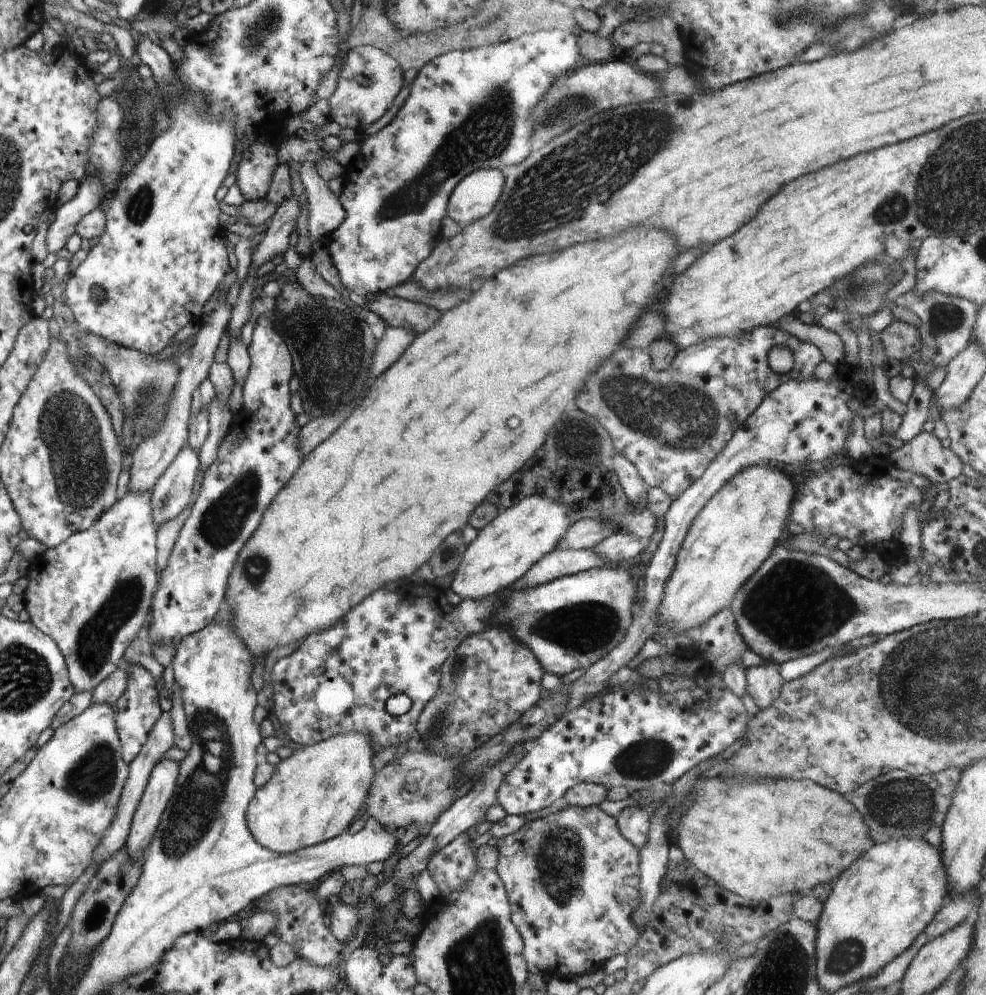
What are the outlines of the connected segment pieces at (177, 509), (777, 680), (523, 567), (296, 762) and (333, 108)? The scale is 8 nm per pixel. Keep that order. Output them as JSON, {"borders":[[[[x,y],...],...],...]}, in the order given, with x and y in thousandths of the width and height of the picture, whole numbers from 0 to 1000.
{"borders":[[[[187,447],[153,492],[155,520],[160,530],[178,521],[191,509],[201,472],[202,454]]],[[[774,664],[773,667],[761,669],[756,671],[757,691],[759,697],[763,699],[769,712],[779,712],[781,708],[785,708],[785,704],[791,699],[793,687],[795,683],[790,676],[790,667],[780,664]]],[[[554,498],[531,499],[519,511],[506,512],[505,519],[491,526],[483,542],[473,550],[454,591],[469,602],[496,602],[519,589],[542,566],[564,552],[578,527],[574,511]]],[[[348,736],[323,748],[307,751],[282,766],[275,784],[260,793],[259,802],[249,813],[249,830],[258,844],[280,858],[298,858],[306,852],[327,848],[353,835],[355,828],[367,819],[367,810],[371,808],[377,790],[380,756],[371,736]]],[[[375,45],[356,47],[345,69],[341,89],[332,99],[335,122],[345,125],[347,129],[372,129],[389,117],[409,84],[409,71],[401,55],[394,56]]]]}

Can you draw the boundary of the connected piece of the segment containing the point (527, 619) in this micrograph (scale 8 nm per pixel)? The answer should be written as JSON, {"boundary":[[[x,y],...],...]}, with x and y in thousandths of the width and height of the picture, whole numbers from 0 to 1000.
{"boundary":[[[615,569],[590,574],[580,579],[572,579],[533,593],[513,595],[515,603],[505,613],[505,619],[497,628],[509,628],[531,649],[542,655],[553,675],[572,680],[581,673],[598,671],[619,653],[623,653],[635,639],[641,627],[645,611],[646,584],[640,575],[631,569]]]}

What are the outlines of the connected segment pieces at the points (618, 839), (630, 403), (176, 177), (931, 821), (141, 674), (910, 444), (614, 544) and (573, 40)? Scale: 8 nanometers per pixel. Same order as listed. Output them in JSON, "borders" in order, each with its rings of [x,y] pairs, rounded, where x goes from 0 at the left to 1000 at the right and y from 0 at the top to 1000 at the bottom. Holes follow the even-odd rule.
{"borders":[[[[606,809],[599,811],[576,810],[567,816],[531,828],[523,836],[505,843],[502,849],[505,852],[503,876],[514,896],[519,927],[530,943],[530,962],[538,979],[547,981],[550,978],[555,978],[568,983],[585,983],[610,975],[614,971],[614,967],[625,959],[636,960],[639,953],[647,947],[651,933],[647,929],[643,929],[643,917],[649,913],[648,853],[631,840],[626,823],[617,819]]],[[[787,327],[767,329],[748,340],[720,340],[689,352],[680,370],[670,374],[663,374],[656,352],[629,348],[606,374],[598,378],[582,406],[617,433],[624,452],[642,466],[645,479],[650,479],[656,490],[669,490],[677,498],[688,498],[714,476],[744,433],[755,426],[781,393],[801,381],[828,382],[826,370],[835,363],[835,356],[826,346],[813,344]],[[787,348],[799,350],[805,356],[805,370],[799,376],[789,376],[779,366],[779,356]]],[[[144,34],[138,48],[142,63],[154,70],[158,86],[168,94],[168,113],[174,123],[166,135],[145,149],[125,179],[105,215],[105,235],[67,283],[65,297],[81,331],[120,348],[155,357],[162,356],[191,325],[205,322],[206,309],[235,270],[231,265],[227,233],[221,224],[224,211],[219,192],[231,177],[233,164],[239,156],[239,135],[233,121],[213,121],[209,117],[209,109],[205,109],[206,105],[185,84],[175,60],[163,48],[161,39]],[[95,288],[106,293],[105,302],[95,303],[92,297]]],[[[960,772],[949,778],[929,781],[917,774],[903,774],[877,786],[858,800],[872,818],[886,847],[898,847],[905,842],[936,842],[940,834],[955,830],[959,824],[975,774]]],[[[128,667],[128,670],[122,671],[130,677],[130,685],[127,690],[126,697],[120,702],[117,712],[116,727],[118,735],[122,738],[122,746],[124,752],[128,752],[128,768],[132,768],[136,762],[142,757],[145,748],[150,744],[150,738],[154,736],[158,724],[164,720],[162,712],[162,702],[158,693],[158,683],[154,681],[154,677],[142,667]]],[[[937,432],[922,443],[918,443],[915,449],[904,452],[903,458],[911,473],[918,472],[933,476],[950,488],[957,488],[962,482],[976,475],[976,463],[969,461],[967,452],[956,449],[948,437]]],[[[624,535],[613,541],[606,549],[600,551],[609,559],[613,559],[620,566],[637,565],[646,561],[655,551],[656,544],[645,538]]],[[[548,30],[544,34],[535,34],[533,38],[527,36],[523,40],[515,40],[515,42],[509,42],[509,44],[467,51],[457,48],[452,53],[444,55],[426,66],[424,74],[417,84],[416,93],[407,109],[404,110],[401,118],[387,131],[373,137],[366,146],[364,152],[367,153],[367,171],[363,173],[363,177],[359,177],[359,185],[355,185],[355,187],[349,185],[348,193],[343,199],[351,212],[351,219],[349,219],[343,229],[327,239],[328,247],[333,251],[333,255],[337,259],[337,265],[343,272],[343,279],[345,279],[349,289],[354,294],[357,293],[357,295],[370,298],[377,297],[380,294],[389,294],[391,291],[415,281],[420,275],[420,271],[422,271],[420,265],[426,265],[428,261],[434,259],[438,250],[448,238],[448,221],[453,217],[453,205],[457,193],[465,183],[475,177],[475,175],[487,171],[487,169],[509,171],[533,161],[533,157],[540,152],[538,151],[538,139],[540,139],[538,113],[550,101],[550,96],[554,94],[562,80],[572,76],[574,72],[578,72],[580,68],[587,66],[591,62],[586,52],[585,36],[585,33],[578,34],[578,32],[572,32],[572,30],[558,30],[558,32]]]]}

